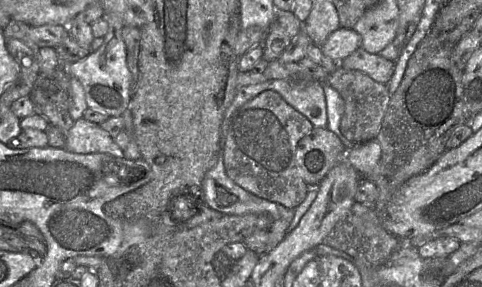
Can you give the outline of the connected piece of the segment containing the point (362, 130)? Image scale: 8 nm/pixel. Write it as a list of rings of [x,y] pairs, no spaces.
[[[340,63],[334,72],[328,74],[326,84],[337,90],[344,101],[344,113],[340,121],[343,135],[354,143],[375,140],[391,96],[386,84],[378,83],[360,71],[345,69]]]

